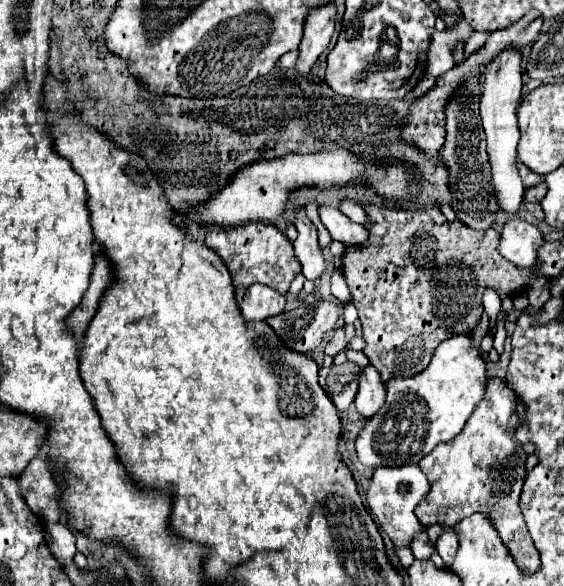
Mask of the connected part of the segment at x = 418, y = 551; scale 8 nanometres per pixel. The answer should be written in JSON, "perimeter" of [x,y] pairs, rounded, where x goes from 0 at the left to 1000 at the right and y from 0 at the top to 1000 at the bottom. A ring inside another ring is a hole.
{"perimeter":[[[745,906],[745,910],[738,910],[738,916],[730,920],[727,937],[730,937],[734,954],[759,954],[762,944],[770,940],[770,927],[762,927],[759,913],[755,913],[752,906]]]}

